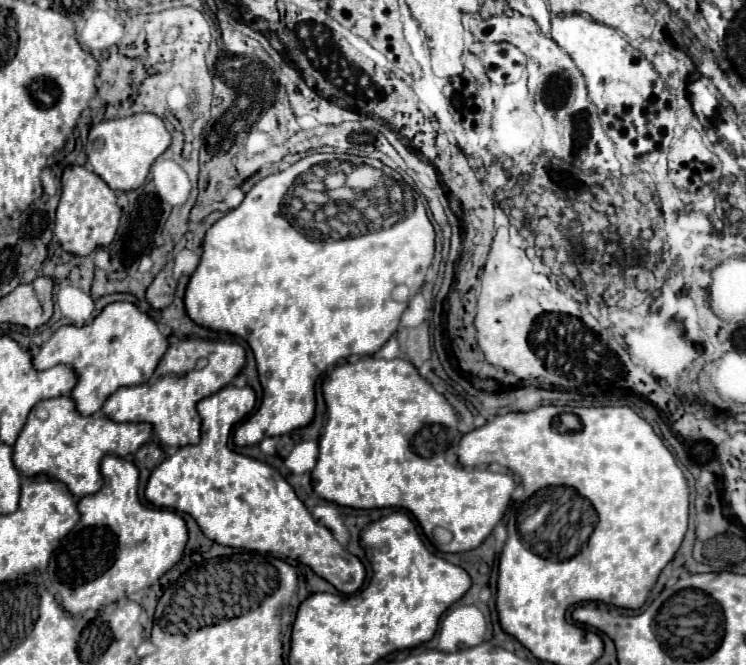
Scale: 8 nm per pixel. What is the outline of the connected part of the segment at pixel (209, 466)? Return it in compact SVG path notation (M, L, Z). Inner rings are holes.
M234 385L202 399L198 403L202 419L200 443L180 447L152 471L144 493L146 499L156 507L188 513L200 531L218 545L296 559L338 591L358 591L366 577L360 559L348 553L324 525L312 519L294 489L276 469L228 449L230 429L254 409L254 403L256 395L250 387Z

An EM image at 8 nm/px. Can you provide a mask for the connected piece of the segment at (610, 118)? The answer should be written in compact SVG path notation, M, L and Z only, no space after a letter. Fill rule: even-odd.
M566 15L562 17L562 49L572 57L572 61L576 63L576 67L582 71L584 79L586 79L586 87L588 87L588 95L592 99L592 103L598 109L600 121L604 131L608 133L608 137L614 141L614 145L624 151L624 155L628 155L632 161L638 161L638 153L640 151L652 151L652 147L646 147L646 141L650 137L644 137L646 133L642 133L642 125L634 125L634 117L630 117L630 109L634 109L634 101L638 101L638 97L642 97L642 89L638 89L638 85L634 85L634 77L630 77L630 73L634 73L634 69L630 69L630 57L642 57L642 61L646 61L644 57L648 57L656 69L660 69L662 77L672 77L676 75L676 61L666 55L658 43L644 43L640 45L640 53L638 49L634 49L620 31L596 23L590 17L584 15ZM596 55L608 59L608 63L596 63Z

